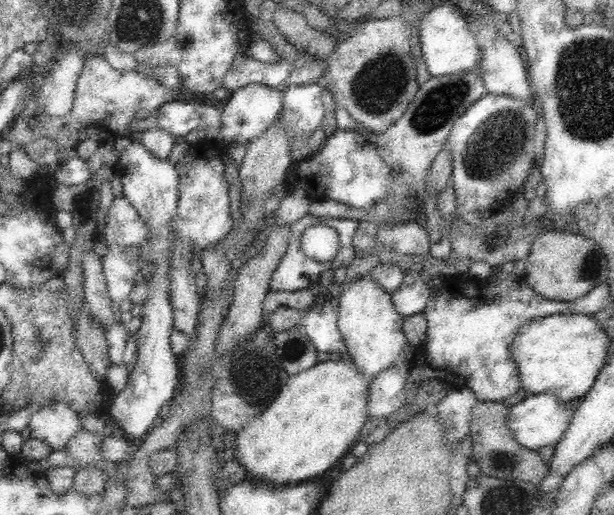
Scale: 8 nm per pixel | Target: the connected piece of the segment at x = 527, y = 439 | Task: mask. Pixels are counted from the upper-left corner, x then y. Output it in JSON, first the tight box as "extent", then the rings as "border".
{"extent":[507,392,573,451],"border":[[[552,392],[527,395],[527,397],[509,408],[507,427],[516,442],[523,448],[538,451],[545,446],[555,447],[562,439],[568,424],[570,424],[572,412],[573,410],[565,408],[565,404],[558,401],[558,398]]]}

